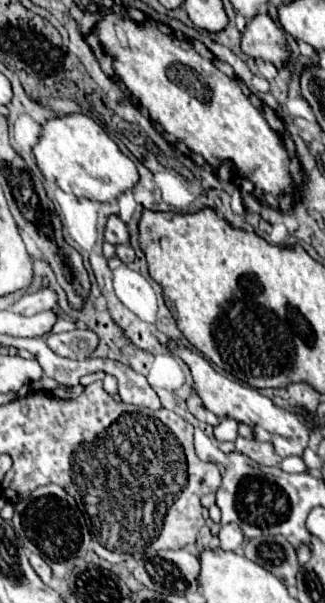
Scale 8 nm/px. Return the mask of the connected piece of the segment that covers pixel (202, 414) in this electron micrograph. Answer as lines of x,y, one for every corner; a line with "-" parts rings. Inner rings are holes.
190,395
190,397
186,399
186,407
188,407
188,411
190,411
198,421
204,421
204,423
210,423
210,425
218,425
218,417
212,415
212,411
208,411
208,409
202,405
202,401
200,401
198,395

